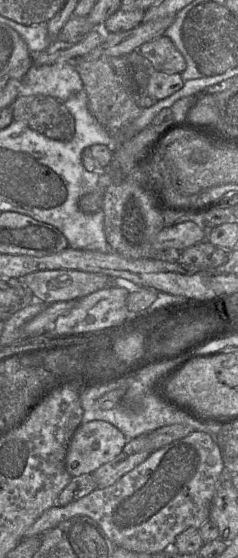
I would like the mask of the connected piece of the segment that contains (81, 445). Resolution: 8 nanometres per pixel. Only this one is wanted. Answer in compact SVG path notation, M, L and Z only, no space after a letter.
M93 420L81 424L74 432L65 457L65 467L72 476L92 474L102 464L115 458L123 449L128 439L115 426L102 420Z

